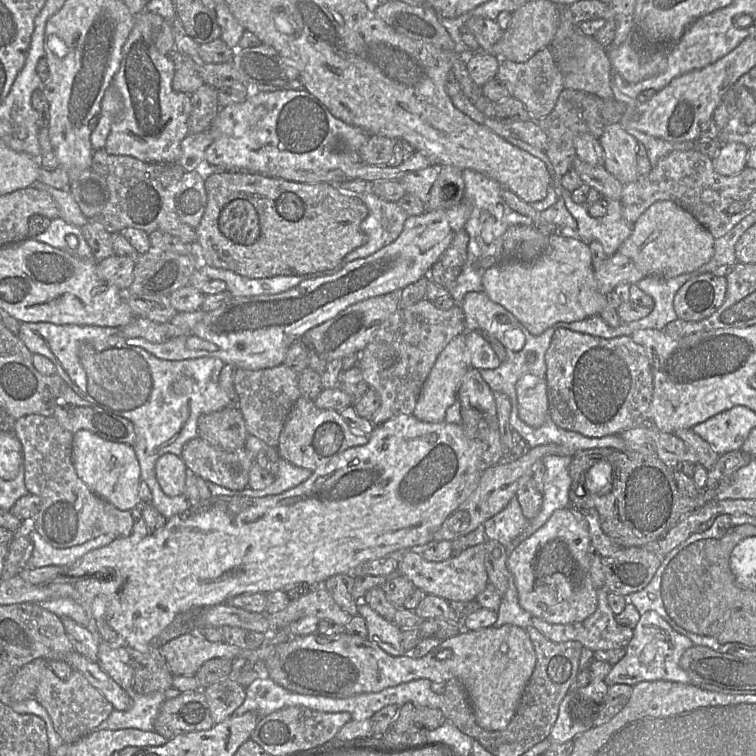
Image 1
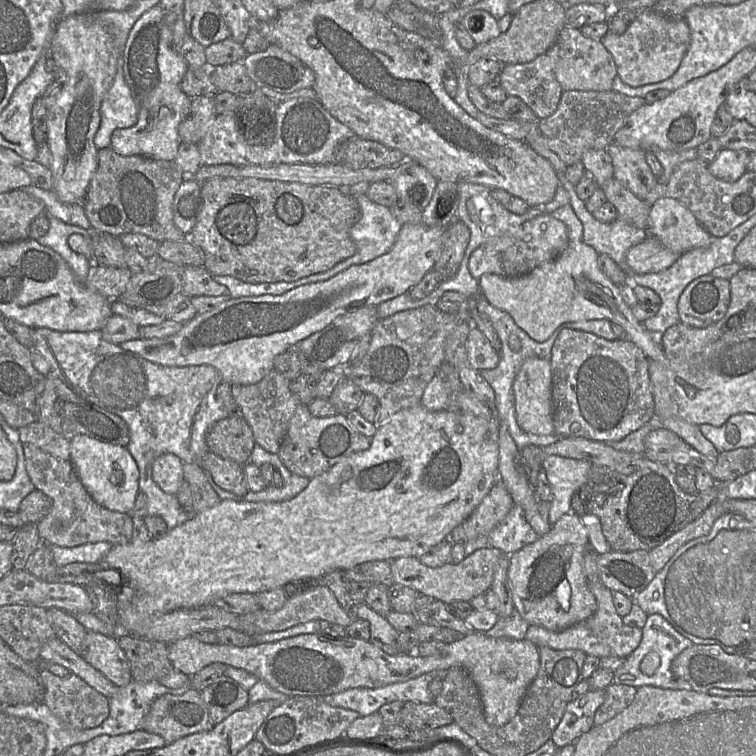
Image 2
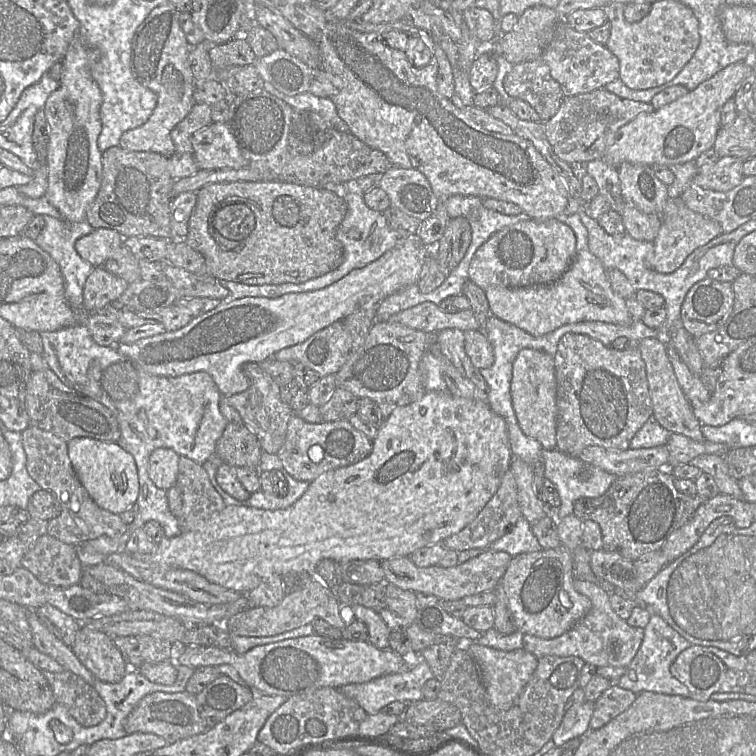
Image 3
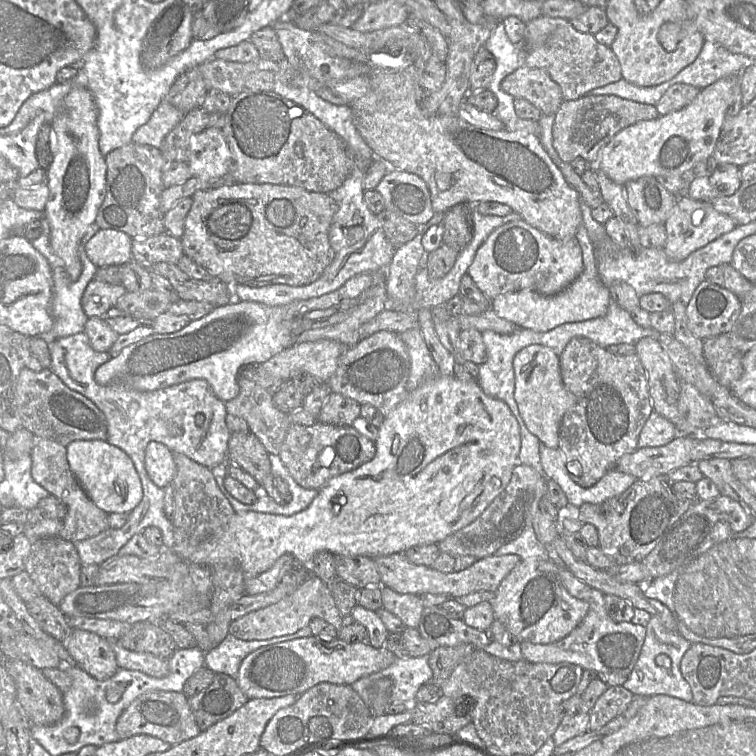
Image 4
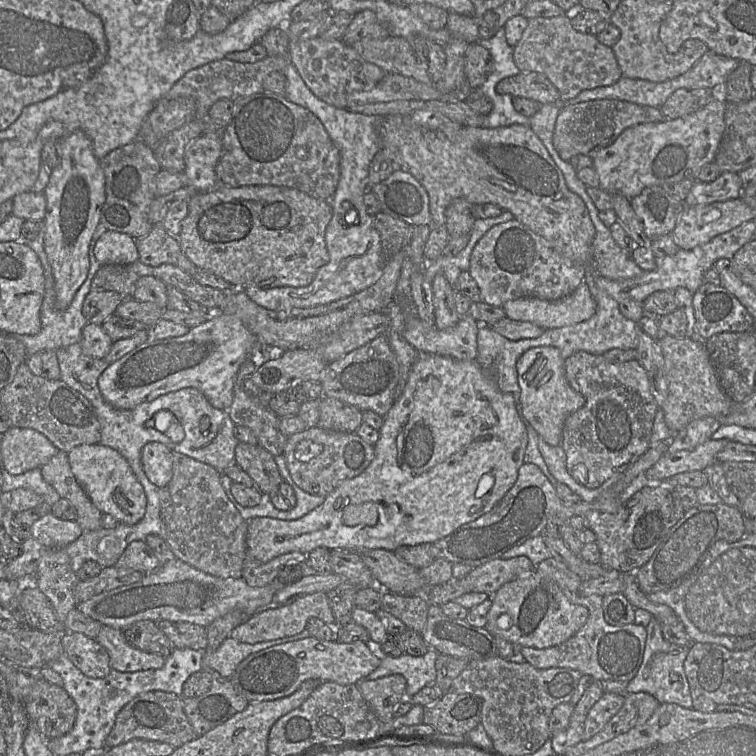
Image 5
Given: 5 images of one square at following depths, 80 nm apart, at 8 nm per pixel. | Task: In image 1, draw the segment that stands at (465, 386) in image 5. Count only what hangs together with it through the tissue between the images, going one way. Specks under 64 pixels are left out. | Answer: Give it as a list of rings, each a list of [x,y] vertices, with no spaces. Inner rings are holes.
[[[400,414],[386,422],[375,426],[369,435],[369,442],[362,446],[355,446],[345,450],[329,463],[317,468],[312,475],[300,485],[278,495],[264,497],[245,496],[212,496],[207,500],[201,500],[191,506],[187,511],[175,515],[167,520],[164,527],[158,531],[149,533],[142,538],[131,535],[124,538],[115,538],[108,545],[86,553],[82,558],[69,565],[67,575],[73,577],[73,586],[77,592],[77,601],[86,612],[95,619],[104,618],[121,638],[121,643],[139,651],[160,649],[168,641],[188,633],[197,631],[198,617],[209,608],[228,602],[235,596],[253,593],[271,593],[284,590],[286,586],[296,583],[308,583],[310,585],[322,585],[325,581],[337,574],[350,574],[358,565],[391,557],[400,559],[401,553],[407,550],[420,550],[433,541],[434,533],[443,522],[451,515],[478,487],[480,478],[487,467],[483,459],[481,443],[476,443],[466,436],[462,425],[437,422],[429,423],[417,419],[413,414]],[[96,573],[105,577],[113,576],[111,581],[105,581],[93,577]]]

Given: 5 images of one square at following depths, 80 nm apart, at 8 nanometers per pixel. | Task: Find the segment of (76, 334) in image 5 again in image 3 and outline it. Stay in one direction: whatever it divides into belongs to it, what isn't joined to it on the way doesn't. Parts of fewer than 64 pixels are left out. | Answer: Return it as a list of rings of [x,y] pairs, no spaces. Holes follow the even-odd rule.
[[[44,215],[45,226],[35,243],[46,251],[58,264],[64,279],[65,296],[71,308],[77,313],[84,313],[83,290],[86,279],[95,268],[84,260],[75,249],[75,242],[83,236],[92,233],[95,229],[85,220],[83,222],[69,222],[63,218]]]

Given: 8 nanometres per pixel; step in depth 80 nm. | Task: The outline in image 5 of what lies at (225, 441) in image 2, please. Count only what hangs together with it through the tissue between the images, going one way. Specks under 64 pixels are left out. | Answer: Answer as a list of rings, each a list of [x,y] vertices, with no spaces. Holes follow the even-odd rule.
[[[239,442],[235,448],[235,464],[250,476],[261,493],[277,493],[283,479],[274,457],[260,444]]]

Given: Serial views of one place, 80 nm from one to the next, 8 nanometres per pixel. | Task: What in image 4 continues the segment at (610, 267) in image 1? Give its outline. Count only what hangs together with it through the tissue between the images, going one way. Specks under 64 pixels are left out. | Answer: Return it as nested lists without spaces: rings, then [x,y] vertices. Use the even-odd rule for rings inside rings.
[[[679,196],[676,205],[664,222],[664,226],[667,240],[663,250],[669,260],[681,262],[695,250],[730,232],[737,225],[730,216],[718,212],[710,202],[694,200],[688,196]]]

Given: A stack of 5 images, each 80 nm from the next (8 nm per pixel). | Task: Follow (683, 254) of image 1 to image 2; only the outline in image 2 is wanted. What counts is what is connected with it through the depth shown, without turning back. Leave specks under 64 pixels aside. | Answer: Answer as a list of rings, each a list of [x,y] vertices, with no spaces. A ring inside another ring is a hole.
[[[661,197],[651,206],[647,231],[680,255],[709,246],[713,238],[686,206],[671,197]]]

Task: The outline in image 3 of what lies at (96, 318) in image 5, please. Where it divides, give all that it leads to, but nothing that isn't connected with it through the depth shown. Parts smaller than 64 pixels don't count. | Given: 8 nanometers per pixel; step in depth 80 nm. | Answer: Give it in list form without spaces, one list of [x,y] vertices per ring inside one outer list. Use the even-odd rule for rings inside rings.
[[[95,267],[84,285],[83,308],[90,314],[103,312],[110,303],[118,301],[127,286],[125,280],[104,267]]]

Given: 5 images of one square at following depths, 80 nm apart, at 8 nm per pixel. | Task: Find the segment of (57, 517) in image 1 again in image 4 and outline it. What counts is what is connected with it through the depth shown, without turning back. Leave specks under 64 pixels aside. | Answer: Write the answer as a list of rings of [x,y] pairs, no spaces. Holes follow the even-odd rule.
[[[36,438],[30,457],[32,461],[31,475],[34,481],[67,507],[67,514],[62,520],[63,527],[58,537],[75,543],[94,537],[109,528],[108,514],[92,502],[72,473],[65,446],[50,439]]]

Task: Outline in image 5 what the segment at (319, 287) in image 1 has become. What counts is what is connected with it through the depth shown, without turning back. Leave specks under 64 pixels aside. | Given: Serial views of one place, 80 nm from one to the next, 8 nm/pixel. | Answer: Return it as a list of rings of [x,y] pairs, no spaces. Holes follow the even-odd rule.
[[[214,312],[203,323],[190,328],[184,335],[159,340],[148,340],[119,360],[109,364],[98,378],[99,390],[110,405],[130,410],[143,402],[150,402],[161,395],[183,388],[196,388],[217,409],[228,411],[232,404],[235,377],[241,364],[252,357],[260,343],[242,321],[234,316]]]

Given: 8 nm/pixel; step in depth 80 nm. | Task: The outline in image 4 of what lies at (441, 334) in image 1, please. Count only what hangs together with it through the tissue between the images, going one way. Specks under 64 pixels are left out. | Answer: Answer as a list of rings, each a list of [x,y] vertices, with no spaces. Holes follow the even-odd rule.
[[[382,330],[367,338],[361,339],[354,346],[346,347],[339,358],[336,371],[326,382],[331,392],[340,393],[347,398],[355,400],[360,405],[373,405],[385,418],[410,393],[407,389],[407,381],[410,373],[410,358],[407,348],[399,334],[393,331]]]

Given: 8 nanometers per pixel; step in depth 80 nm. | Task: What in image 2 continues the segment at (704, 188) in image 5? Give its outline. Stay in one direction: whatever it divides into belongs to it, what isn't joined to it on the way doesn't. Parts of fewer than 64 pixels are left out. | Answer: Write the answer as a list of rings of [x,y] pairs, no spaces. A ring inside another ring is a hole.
[[[722,148],[708,164],[710,173],[727,182],[737,181],[746,171],[750,152],[744,149]]]

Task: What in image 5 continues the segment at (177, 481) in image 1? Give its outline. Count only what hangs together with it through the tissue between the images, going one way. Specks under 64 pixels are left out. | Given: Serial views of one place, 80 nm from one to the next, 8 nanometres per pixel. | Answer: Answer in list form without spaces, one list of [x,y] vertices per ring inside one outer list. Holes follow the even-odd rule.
[[[162,443],[144,445],[141,461],[145,475],[151,483],[162,489],[168,487],[173,476],[172,452]]]

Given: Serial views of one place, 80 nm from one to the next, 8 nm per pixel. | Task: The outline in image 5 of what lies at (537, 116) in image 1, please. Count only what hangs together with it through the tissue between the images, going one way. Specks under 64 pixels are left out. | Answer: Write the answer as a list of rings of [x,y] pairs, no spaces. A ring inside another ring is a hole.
[[[521,72],[501,80],[497,87],[500,94],[523,97],[541,105],[554,104],[560,101],[560,93],[552,82],[538,72]]]

